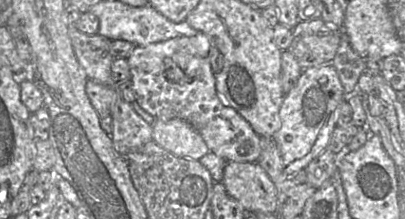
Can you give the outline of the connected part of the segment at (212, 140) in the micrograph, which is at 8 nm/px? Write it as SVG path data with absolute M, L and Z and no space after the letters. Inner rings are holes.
M200 32L191 37L180 36L151 43L147 46L135 46L126 59L136 102L143 110L156 119L171 120L177 118L188 122L201 135L209 152L216 154L227 162L257 162L261 153L260 136L255 133L250 124L234 108L225 103L217 92L209 50L209 40ZM175 65L183 70L189 78L189 82L184 84L174 83L166 78L166 69Z

